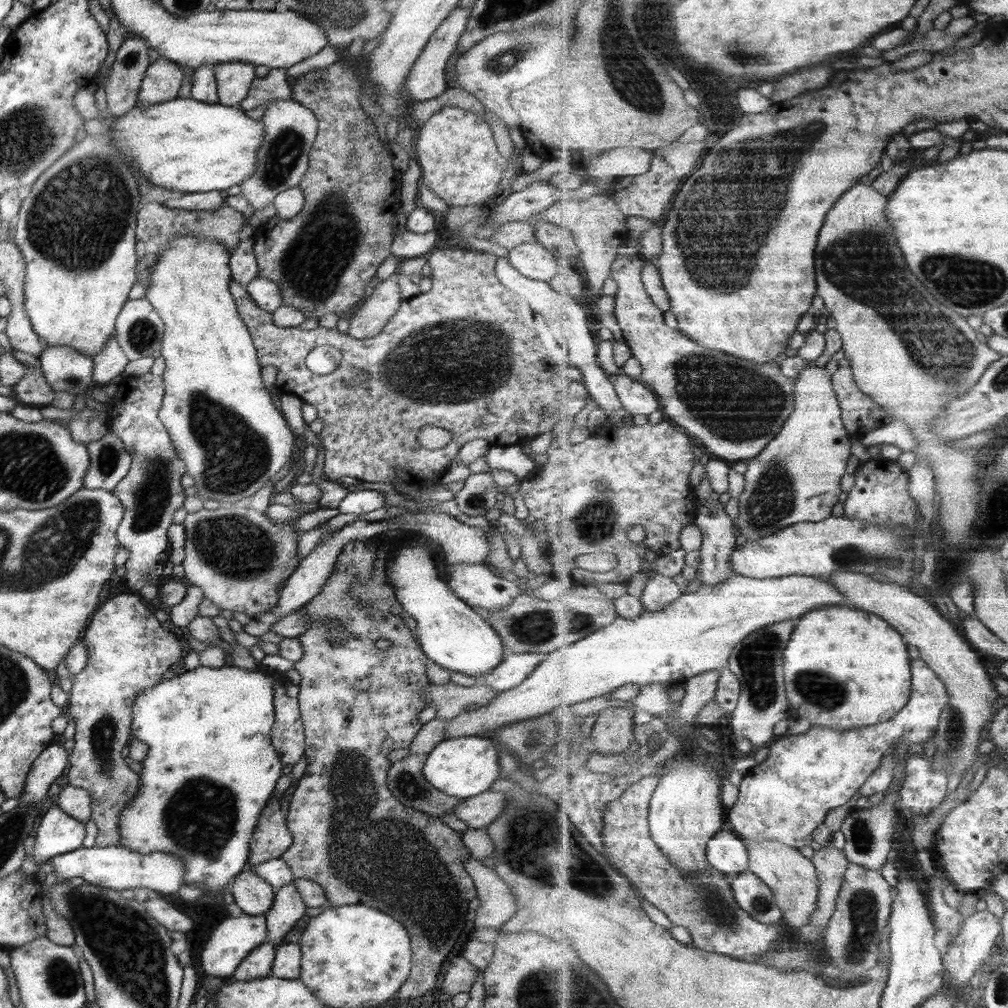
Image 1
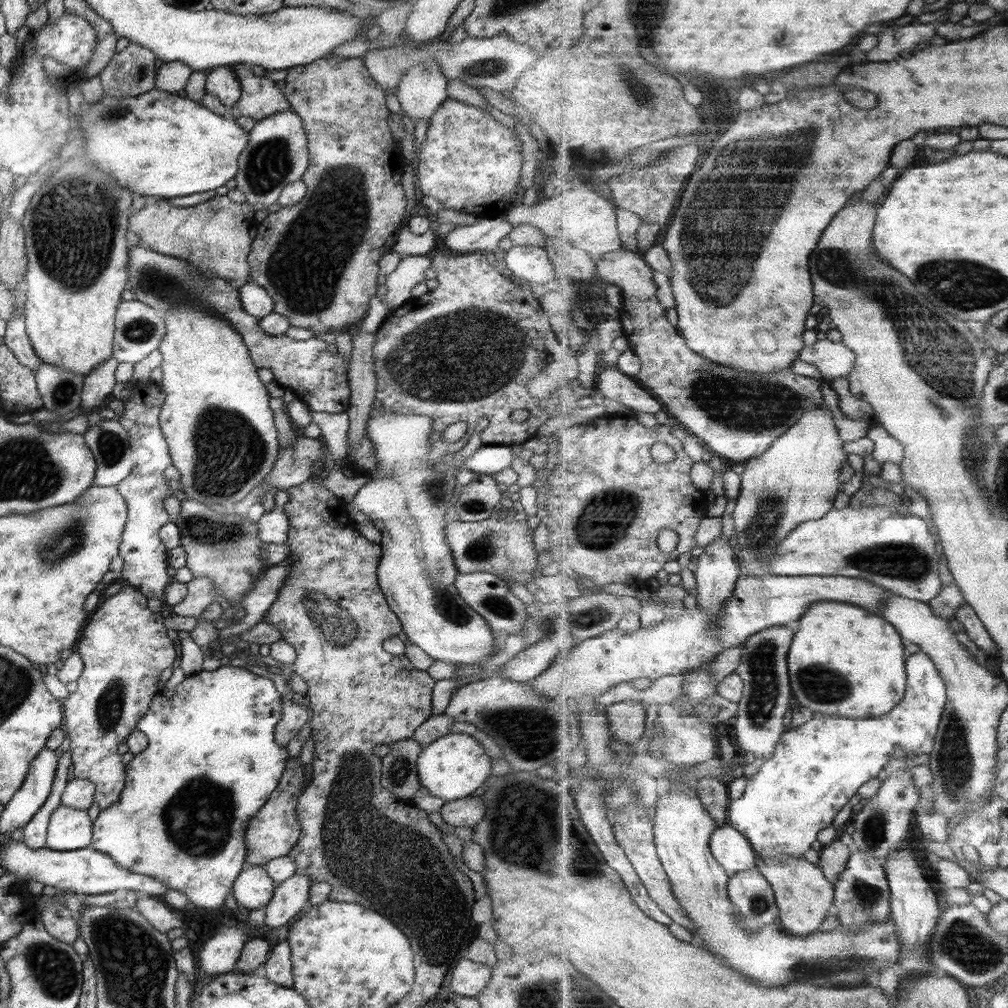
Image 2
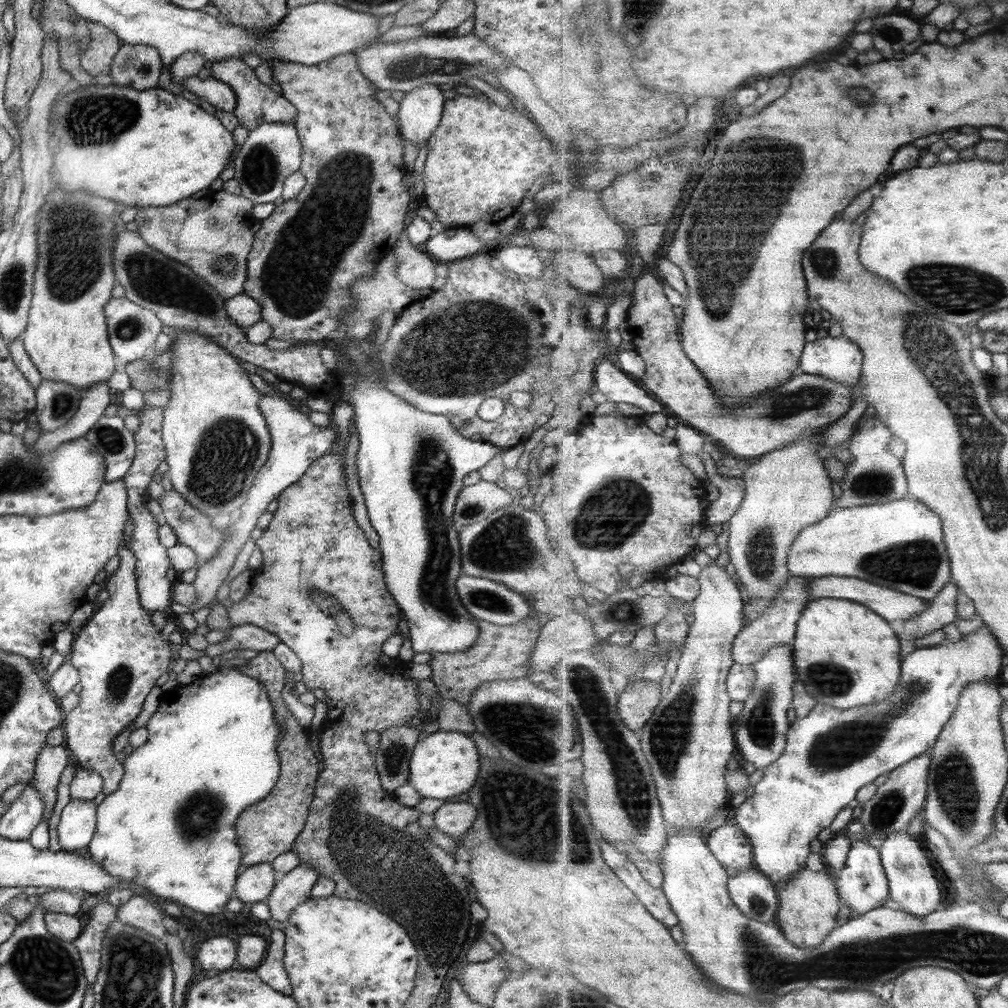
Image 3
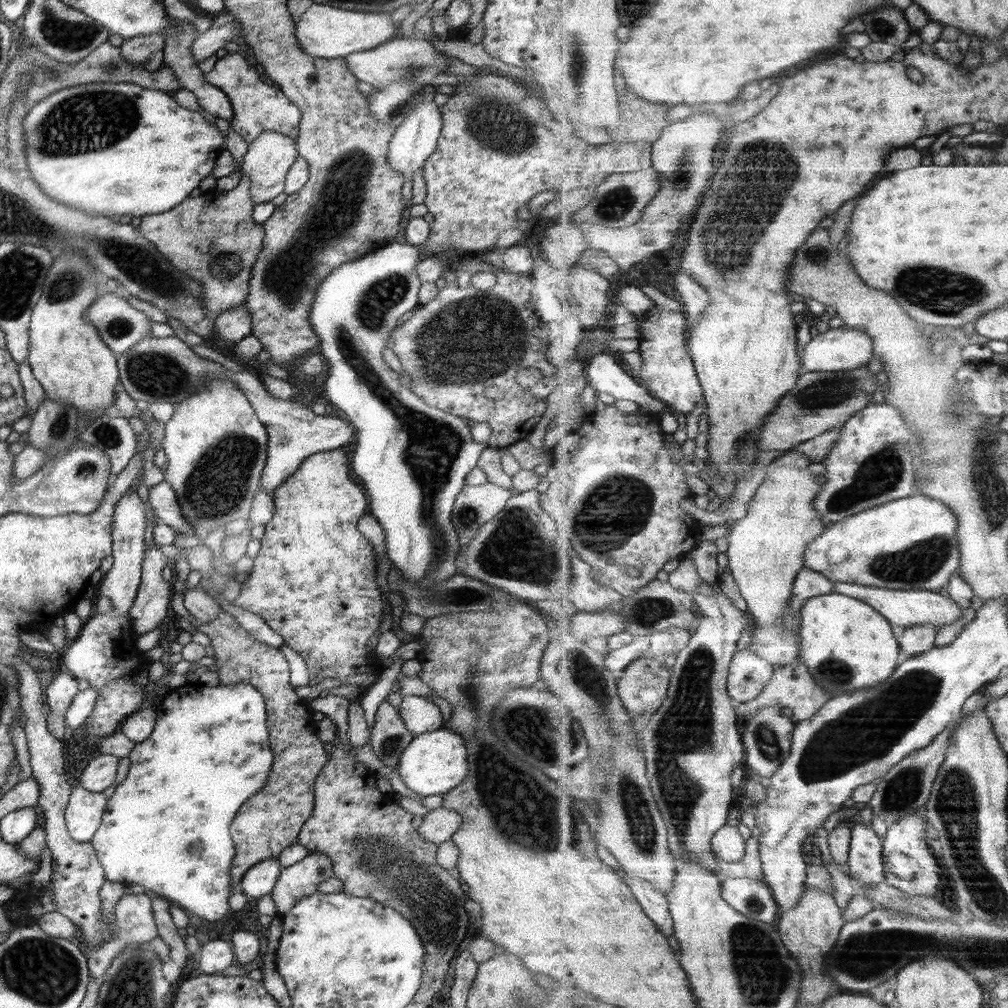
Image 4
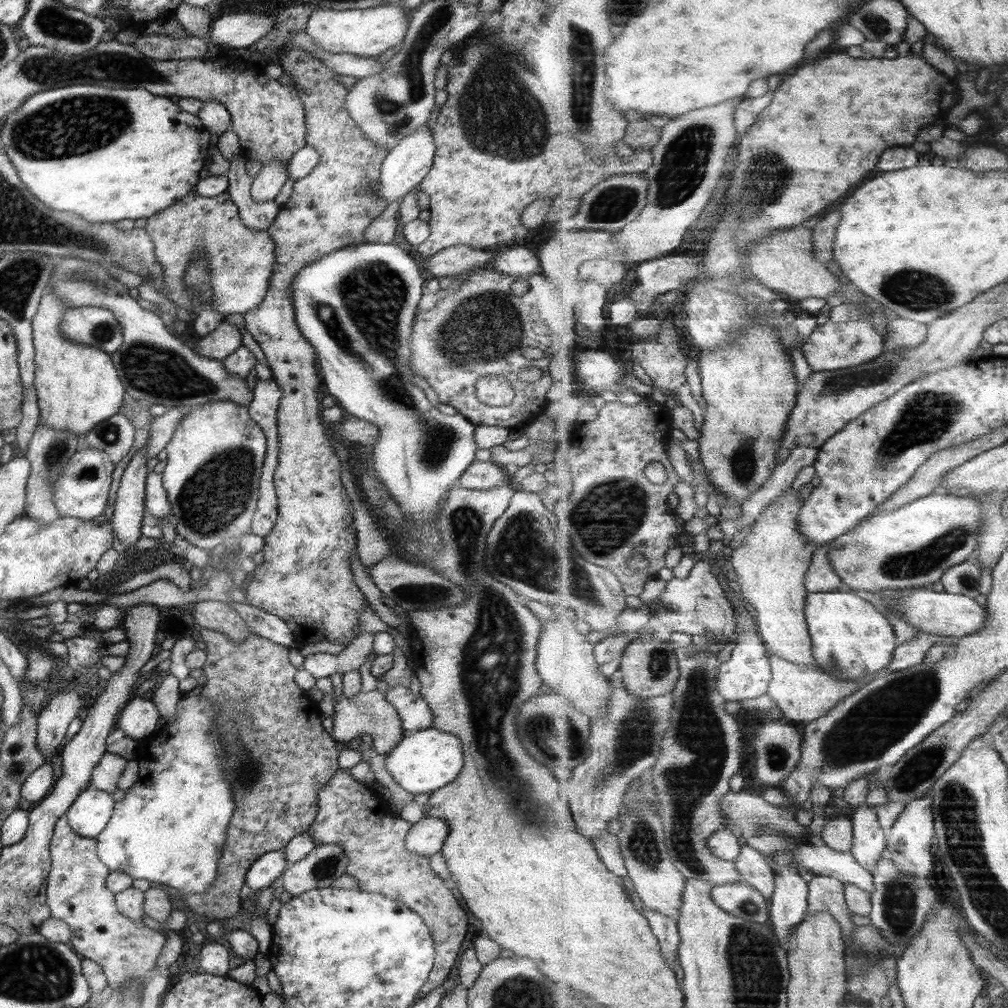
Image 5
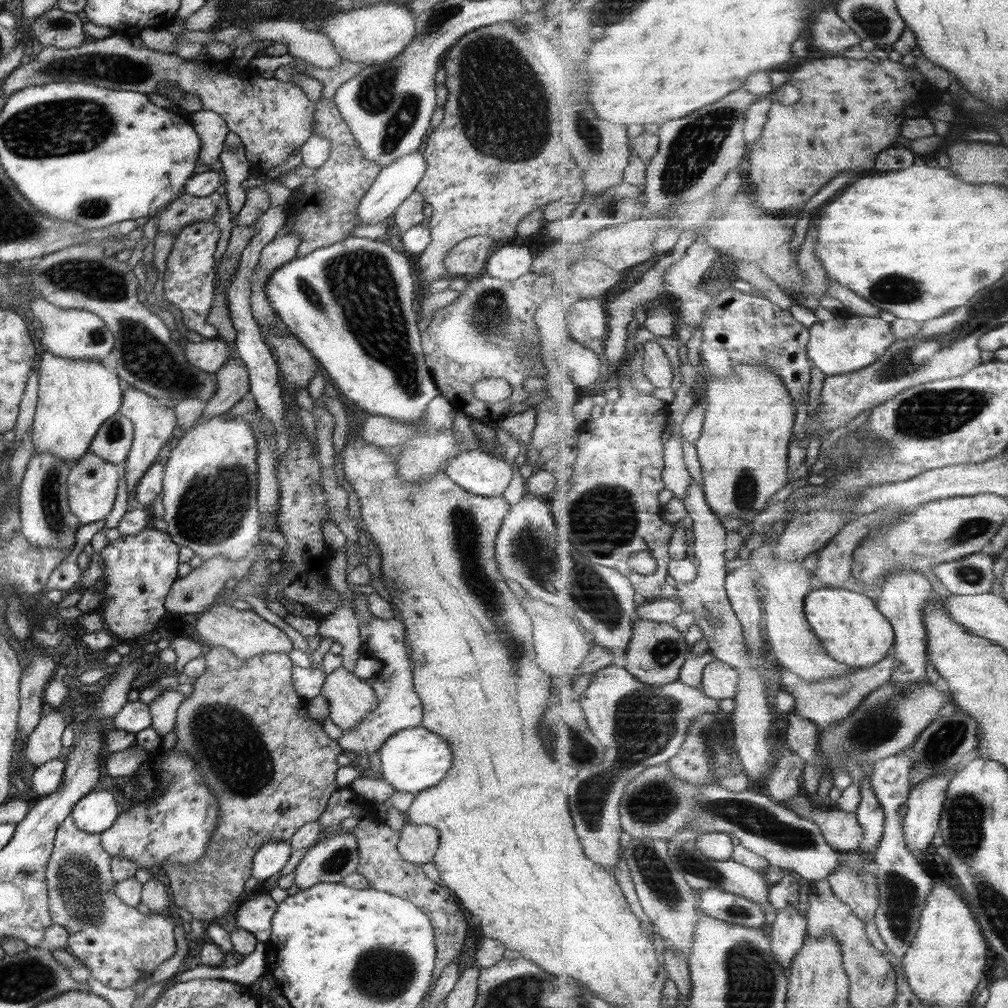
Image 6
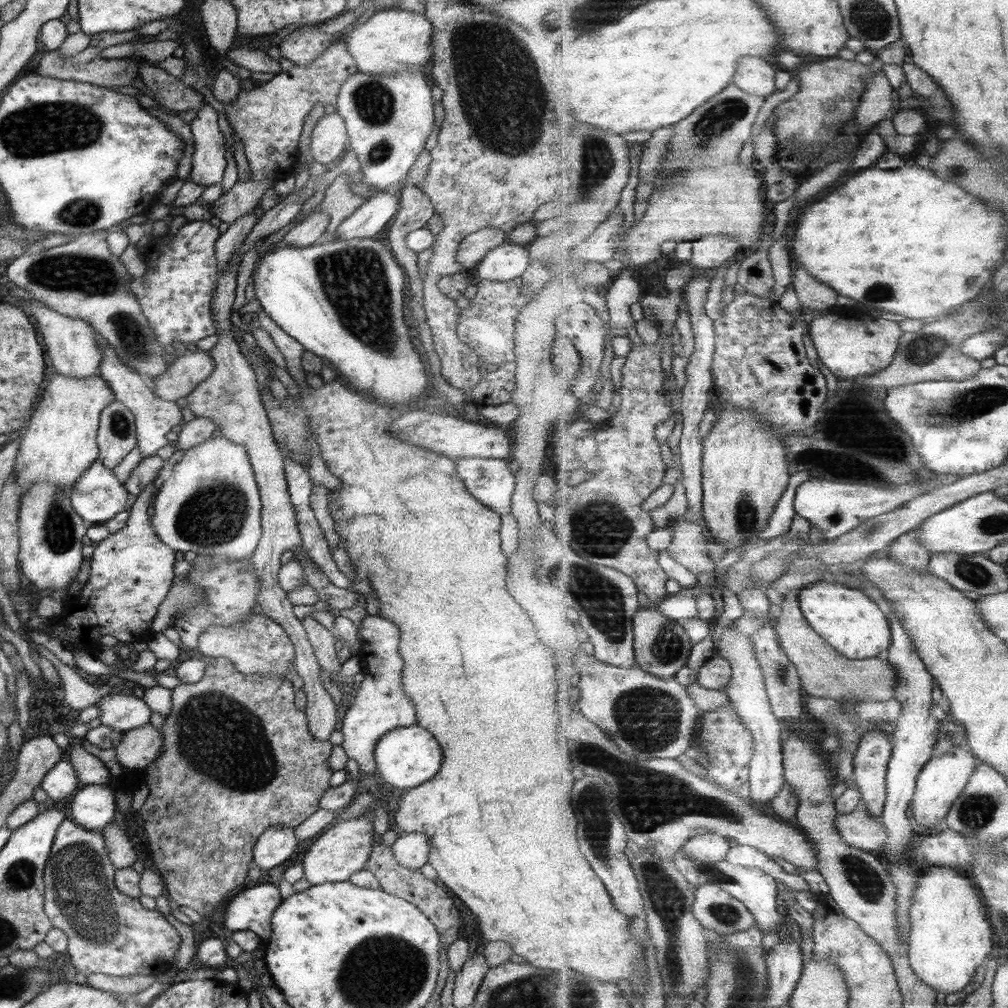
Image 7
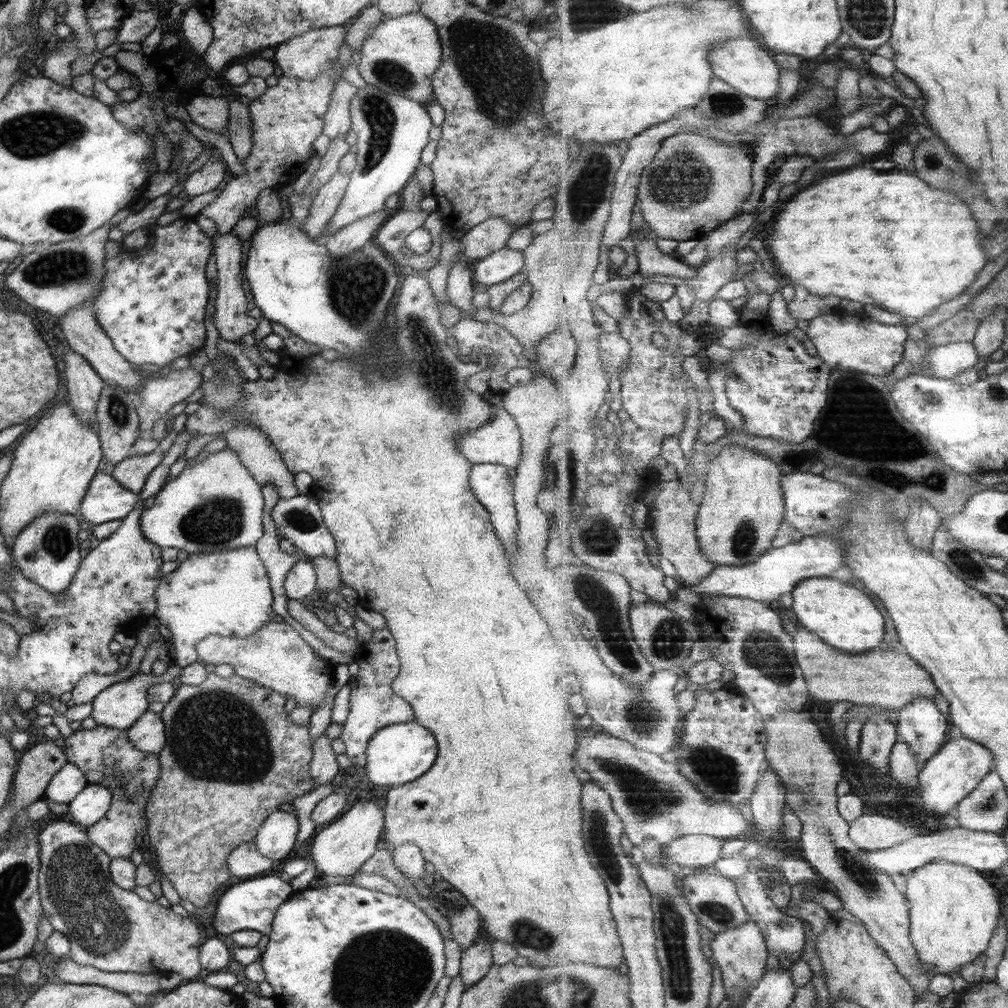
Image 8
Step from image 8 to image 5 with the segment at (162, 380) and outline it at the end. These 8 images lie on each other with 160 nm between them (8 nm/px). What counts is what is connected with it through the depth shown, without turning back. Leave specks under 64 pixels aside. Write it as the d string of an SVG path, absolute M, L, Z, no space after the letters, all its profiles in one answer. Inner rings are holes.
M223 318L222 323L211 334L201 337L193 344L192 351L203 358L222 361L242 346L241 338L239 329L231 323L227 323Z

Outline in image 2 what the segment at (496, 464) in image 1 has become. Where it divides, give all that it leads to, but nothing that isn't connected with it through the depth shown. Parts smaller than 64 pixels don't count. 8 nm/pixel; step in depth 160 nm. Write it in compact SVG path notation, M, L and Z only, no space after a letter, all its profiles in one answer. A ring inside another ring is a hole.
M383 410L369 412L366 428L367 439L375 449L376 465L373 474L366 474L367 482L361 486L351 500L351 506L360 510L371 524L381 533L381 558L376 568L377 584L385 597L388 607L399 619L402 631L413 646L421 648L433 660L442 660L454 665L468 665L483 660L495 648L495 641L488 624L473 612L458 595L454 580L458 570L455 568L451 550L445 544L445 510L453 505L455 495L455 473L469 470L475 474L493 476L503 468L509 468L513 459L511 448L500 445L481 445L471 456L466 456L455 466L449 466L450 454L443 454L432 461L424 461L429 455L431 420L427 416L391 414Z

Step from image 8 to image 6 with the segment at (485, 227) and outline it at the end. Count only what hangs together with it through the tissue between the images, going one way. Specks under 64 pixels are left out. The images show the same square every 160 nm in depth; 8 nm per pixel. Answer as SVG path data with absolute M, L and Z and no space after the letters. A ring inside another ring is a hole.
M475 235L460 240L443 259L446 271L463 277L465 274L480 275L487 257L493 251L494 240L487 235Z

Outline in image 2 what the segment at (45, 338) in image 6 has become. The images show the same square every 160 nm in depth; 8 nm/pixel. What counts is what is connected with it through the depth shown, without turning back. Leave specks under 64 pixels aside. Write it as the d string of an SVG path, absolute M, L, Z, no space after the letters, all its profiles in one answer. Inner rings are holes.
M135 299L119 301L114 314L114 331L112 336L112 357L119 362L139 362L149 352L158 348L159 341L165 334L164 320L159 312Z

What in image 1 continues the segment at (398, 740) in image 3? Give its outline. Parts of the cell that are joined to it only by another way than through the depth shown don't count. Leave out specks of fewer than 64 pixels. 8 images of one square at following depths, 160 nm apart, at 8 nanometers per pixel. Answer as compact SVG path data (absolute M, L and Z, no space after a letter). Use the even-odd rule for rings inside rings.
M409 752L401 760L392 762L386 772L386 787L391 796L405 808L415 809L427 816L439 818L440 814L451 814L452 808L460 802L460 799L443 794L426 781L422 773L422 766L426 758L426 754Z

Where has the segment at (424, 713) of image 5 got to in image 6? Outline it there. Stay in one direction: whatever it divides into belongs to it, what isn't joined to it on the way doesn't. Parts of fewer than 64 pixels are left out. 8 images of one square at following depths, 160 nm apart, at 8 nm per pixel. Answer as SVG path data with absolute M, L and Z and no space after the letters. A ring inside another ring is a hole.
M373 617L371 622L358 625L358 630L360 631L361 656L377 659L382 664L381 670L373 676L373 683L370 685L373 693L375 693L375 697L377 697L377 704L355 726L342 733L336 743L343 751L351 750L351 752L355 752L359 756L368 757L373 752L377 752L382 742L398 730L417 726L422 717L422 704L416 696L412 685L412 670L409 669L409 662L405 655L404 626L402 622L394 617L388 619Z

